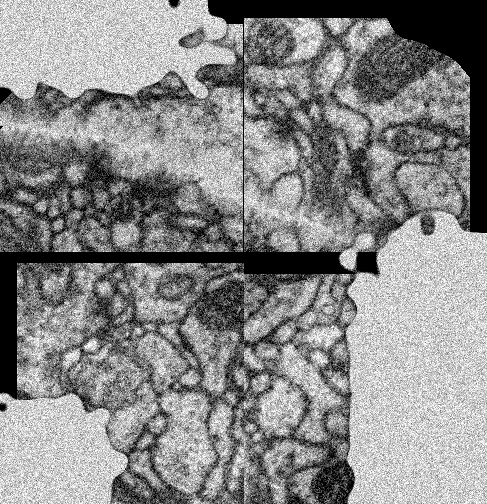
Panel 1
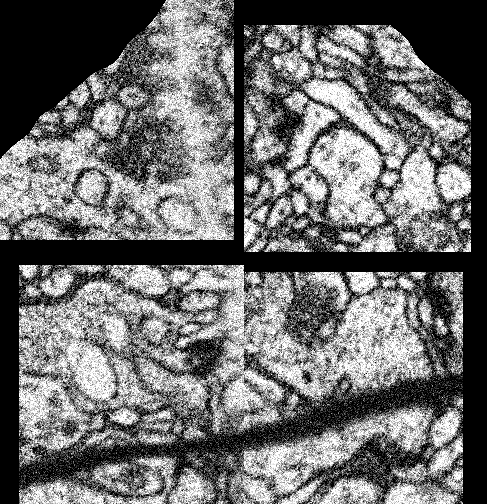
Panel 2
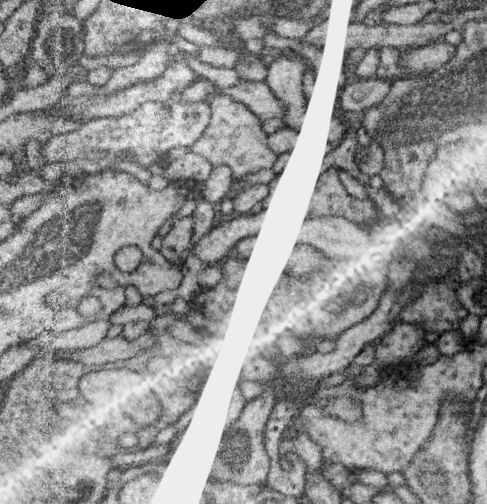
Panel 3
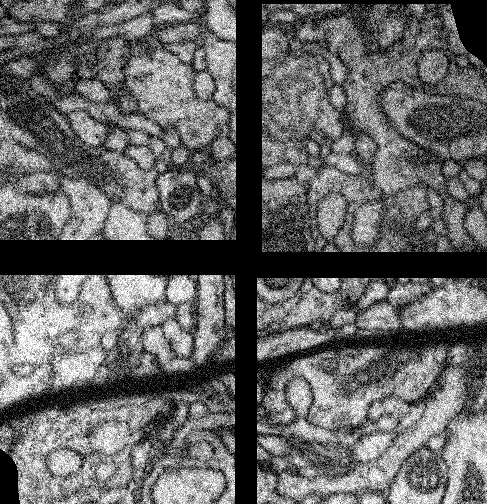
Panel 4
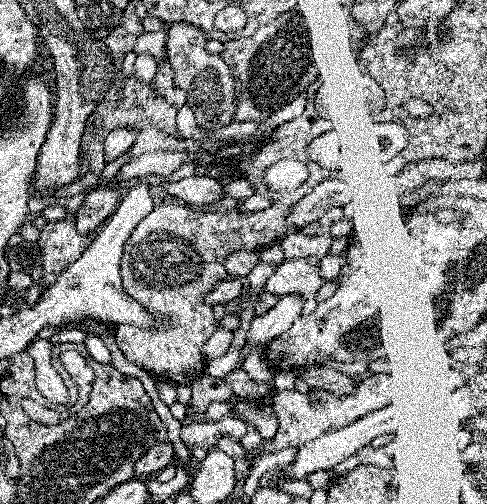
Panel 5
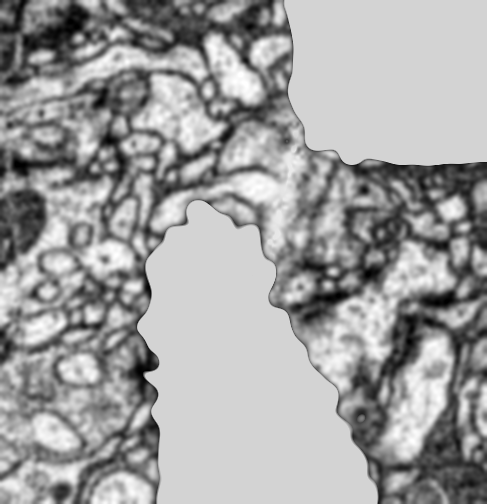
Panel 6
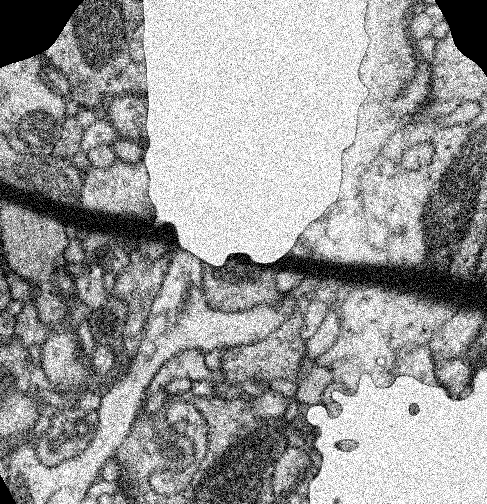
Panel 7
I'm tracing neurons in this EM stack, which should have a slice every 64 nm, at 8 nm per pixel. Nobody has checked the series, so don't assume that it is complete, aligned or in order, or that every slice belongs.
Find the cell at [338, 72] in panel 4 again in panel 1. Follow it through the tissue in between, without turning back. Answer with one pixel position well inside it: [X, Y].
[70, 357]

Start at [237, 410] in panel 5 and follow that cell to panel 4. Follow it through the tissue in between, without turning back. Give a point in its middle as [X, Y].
[163, 85]

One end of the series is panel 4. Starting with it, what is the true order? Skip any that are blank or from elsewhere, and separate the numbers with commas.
4, 1, 2, 6, 3, 7, 5

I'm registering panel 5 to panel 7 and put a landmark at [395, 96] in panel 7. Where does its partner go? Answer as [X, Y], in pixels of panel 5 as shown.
[457, 157]

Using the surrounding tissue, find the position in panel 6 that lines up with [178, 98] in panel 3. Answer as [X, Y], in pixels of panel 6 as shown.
[120, 75]

